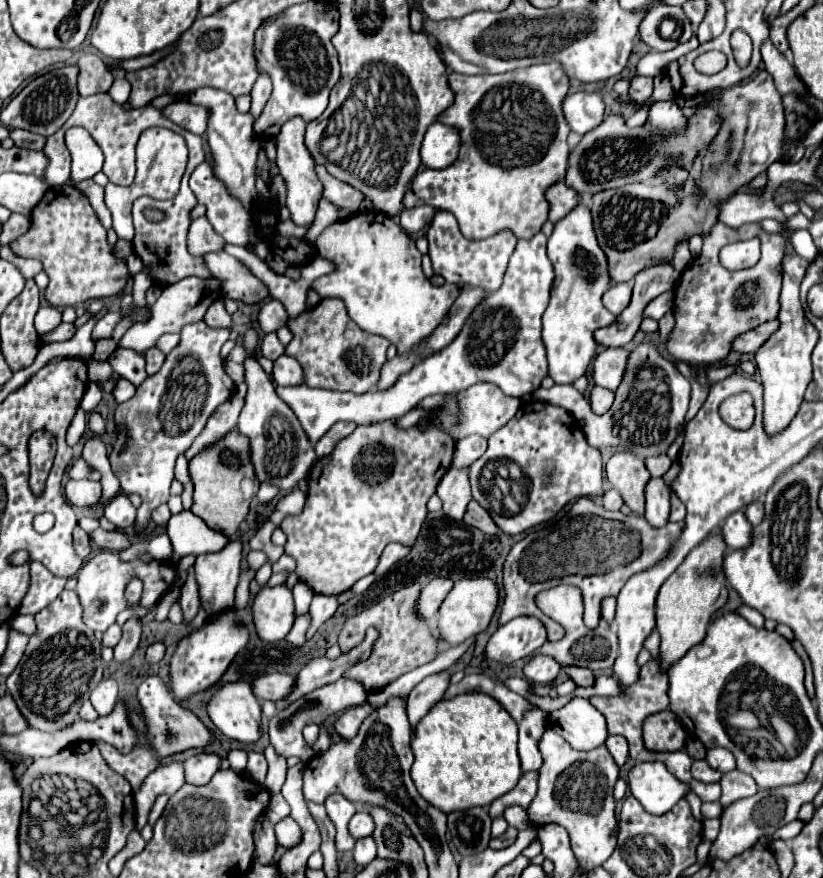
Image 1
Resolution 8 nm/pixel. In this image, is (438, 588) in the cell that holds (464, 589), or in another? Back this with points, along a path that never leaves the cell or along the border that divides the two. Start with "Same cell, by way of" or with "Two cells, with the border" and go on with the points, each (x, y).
Two cells, with the border (435, 628), (440, 619), (439, 610), (441, 603), (444, 602), (449, 591), (454, 587), (455, 581)

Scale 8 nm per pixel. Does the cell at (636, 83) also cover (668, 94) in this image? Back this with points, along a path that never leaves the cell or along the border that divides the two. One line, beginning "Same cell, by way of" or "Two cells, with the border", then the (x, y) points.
Two cells, with the border (651, 101), (654, 89), (653, 77)

